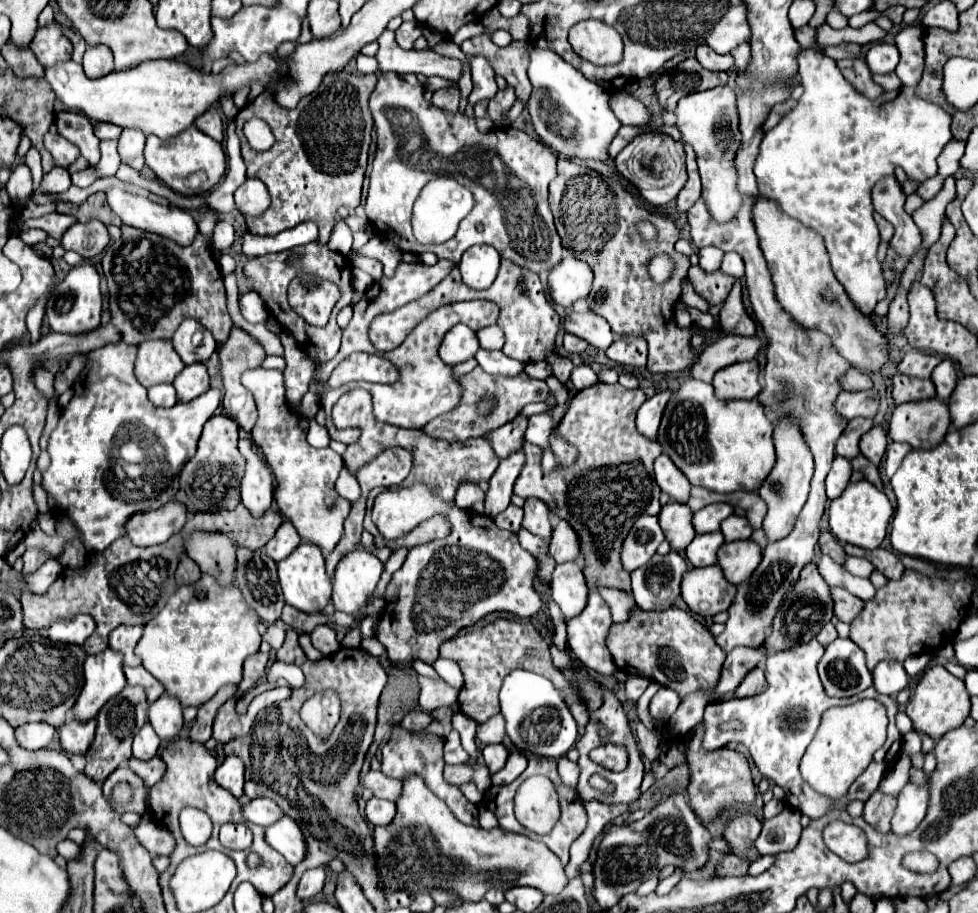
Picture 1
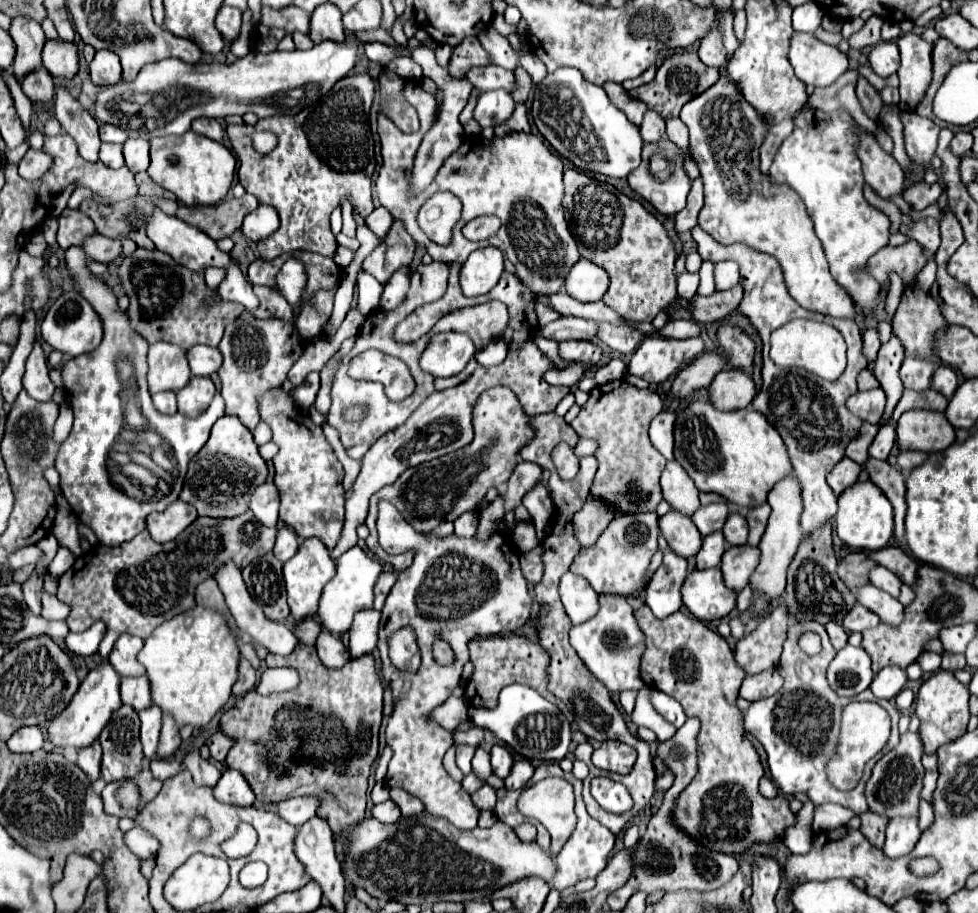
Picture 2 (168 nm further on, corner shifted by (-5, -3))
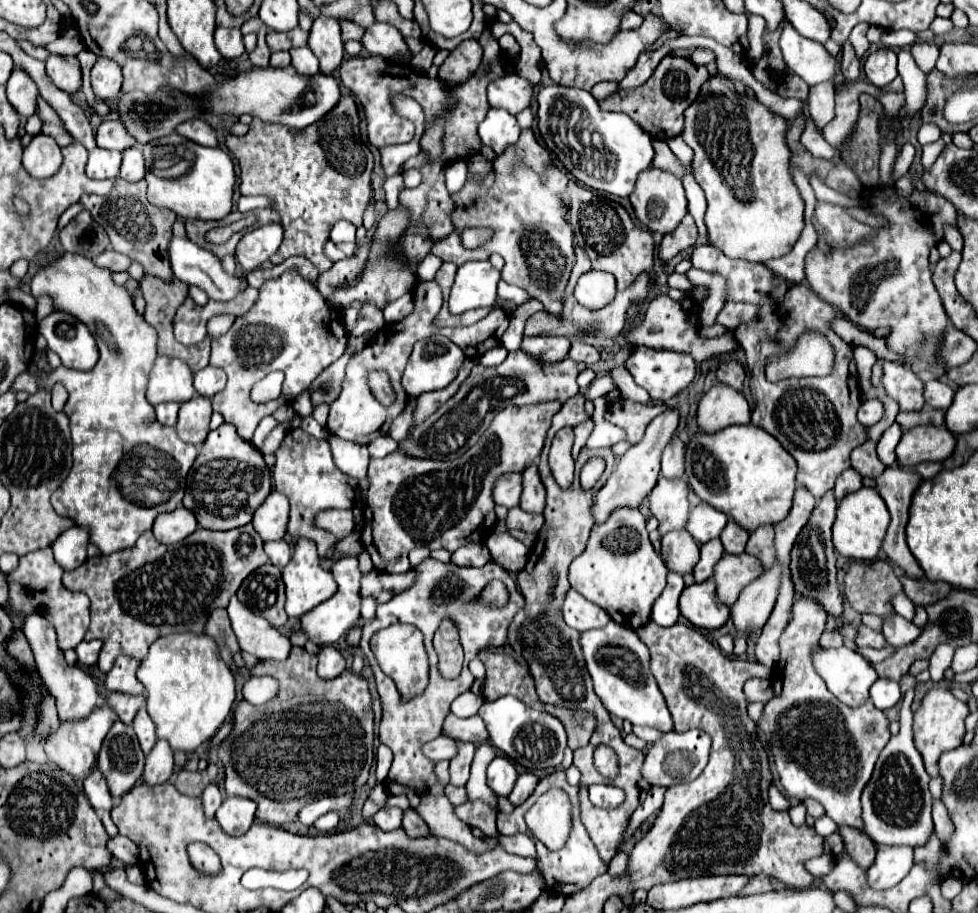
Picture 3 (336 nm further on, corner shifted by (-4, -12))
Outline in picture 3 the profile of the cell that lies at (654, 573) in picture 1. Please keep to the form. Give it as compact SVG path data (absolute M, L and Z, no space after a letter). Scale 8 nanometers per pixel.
M668 573L668 585L666 589L662 591L662 595L656 599L654 607L652 607L652 621L658 623L660 627L672 627L678 617L680 617L680 611L678 611L678 597L684 589L684 581L682 581L682 575L678 573Z

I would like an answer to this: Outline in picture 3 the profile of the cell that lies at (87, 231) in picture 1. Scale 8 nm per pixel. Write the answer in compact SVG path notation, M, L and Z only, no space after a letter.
M106 249L102 255L98 255L98 257L94 259L94 263L96 263L98 267L108 269L108 271L126 271L132 261L130 261L128 257L124 257L124 255L120 255L120 253L112 251L112 249Z

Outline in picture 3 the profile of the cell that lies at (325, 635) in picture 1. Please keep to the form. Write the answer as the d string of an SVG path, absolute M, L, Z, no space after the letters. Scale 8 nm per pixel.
M326 645L318 653L318 675L322 679L334 679L344 671L344 657L332 645Z

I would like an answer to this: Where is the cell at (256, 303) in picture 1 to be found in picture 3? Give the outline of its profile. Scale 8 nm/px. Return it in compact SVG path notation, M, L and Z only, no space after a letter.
M172 237L170 241L170 263L174 277L186 285L196 285L206 291L208 299L230 301L238 293L238 279L228 275L220 259L212 257L206 249L192 245L188 239Z

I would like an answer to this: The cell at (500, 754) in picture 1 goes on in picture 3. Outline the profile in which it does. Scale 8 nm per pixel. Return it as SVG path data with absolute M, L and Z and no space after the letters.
M496 757L488 765L488 785L500 797L508 797L512 793L516 779L518 779L518 771L506 757Z

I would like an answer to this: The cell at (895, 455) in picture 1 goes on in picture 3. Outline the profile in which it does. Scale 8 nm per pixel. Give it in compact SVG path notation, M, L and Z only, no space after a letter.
M920 463L914 469L922 475L922 479L932 479L942 471L942 463Z

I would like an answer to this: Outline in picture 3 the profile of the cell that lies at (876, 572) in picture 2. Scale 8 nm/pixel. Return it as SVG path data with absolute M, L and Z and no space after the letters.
M898 593L898 595L892 599L892 603L894 603L894 609L896 609L898 615L902 615L902 617L908 619L908 621L914 619L916 609L914 609L912 601L908 601L908 597L904 597L904 593Z

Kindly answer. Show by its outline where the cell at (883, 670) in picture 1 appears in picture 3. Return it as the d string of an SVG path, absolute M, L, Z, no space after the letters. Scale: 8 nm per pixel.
M878 679L872 687L870 687L870 699L876 705L876 709L890 709L900 701L902 693L896 681L892 679Z

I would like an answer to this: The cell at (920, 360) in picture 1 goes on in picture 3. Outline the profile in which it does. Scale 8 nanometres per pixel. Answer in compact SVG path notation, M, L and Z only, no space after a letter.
M886 361L882 385L886 389L886 395L898 401L900 411L920 411L924 407L924 383L916 377L916 373L912 373L912 369Z

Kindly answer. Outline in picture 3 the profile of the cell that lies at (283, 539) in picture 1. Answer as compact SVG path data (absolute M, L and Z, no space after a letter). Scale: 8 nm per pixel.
M286 539L264 543L264 551L270 557L270 563L276 565L276 567L280 567L280 569L286 567L288 561L290 561L290 557L292 557L292 547L288 545Z

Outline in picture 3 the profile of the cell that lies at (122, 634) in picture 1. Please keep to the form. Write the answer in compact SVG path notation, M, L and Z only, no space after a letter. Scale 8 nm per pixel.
M118 657L112 671L106 675L106 689L126 695L144 695L144 687L136 679L138 661L132 657Z

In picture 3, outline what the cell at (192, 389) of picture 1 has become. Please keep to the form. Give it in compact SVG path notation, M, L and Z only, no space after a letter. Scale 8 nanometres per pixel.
M192 397L186 403L180 403L178 411L178 423L176 431L178 437L186 443L192 445L202 445L210 433L210 415L212 415L212 405L208 397Z

